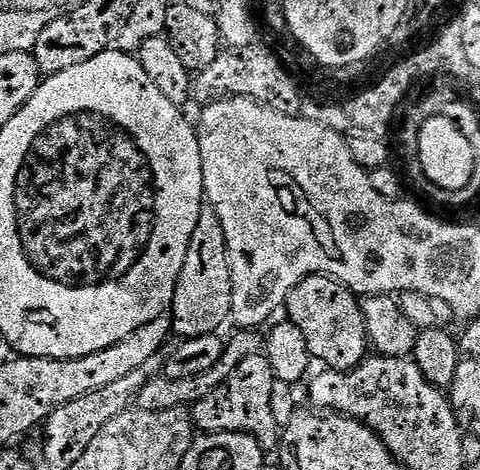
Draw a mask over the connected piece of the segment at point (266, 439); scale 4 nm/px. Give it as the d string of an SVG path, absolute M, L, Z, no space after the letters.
M264 353L247 356L231 376L211 396L201 402L196 402L191 408L193 424L198 431L206 434L222 434L223 432L239 432L252 434L262 448L270 448L279 438L279 425L272 412L272 384L274 382L273 369Z

